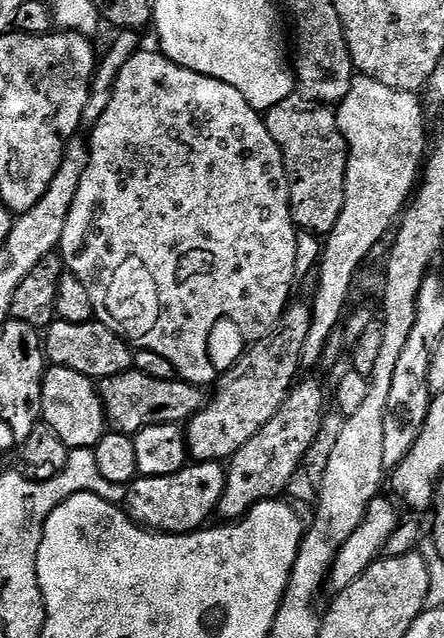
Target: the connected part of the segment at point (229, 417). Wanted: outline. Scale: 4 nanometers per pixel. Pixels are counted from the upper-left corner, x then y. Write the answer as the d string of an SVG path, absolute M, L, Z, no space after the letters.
M290 303L278 320L276 328L267 333L262 340L258 340L256 344L250 344L245 349L245 353L237 359L236 364L216 381L217 393L211 396L204 408L200 408L187 421L189 455L194 461L228 461L229 457L235 455L240 448L247 446L247 442L251 442L251 438L255 438L255 434L259 434L259 430L263 430L263 426L267 426L271 418L275 418L275 414L283 406L283 402L298 379L297 371L303 368L301 355L303 346L307 342L307 334L311 334L312 317L313 309L308 303Z

